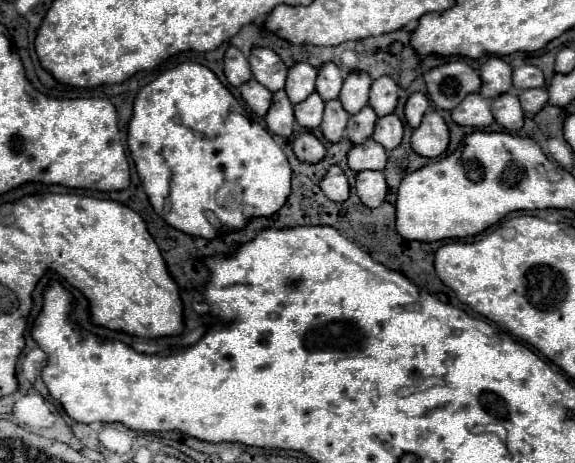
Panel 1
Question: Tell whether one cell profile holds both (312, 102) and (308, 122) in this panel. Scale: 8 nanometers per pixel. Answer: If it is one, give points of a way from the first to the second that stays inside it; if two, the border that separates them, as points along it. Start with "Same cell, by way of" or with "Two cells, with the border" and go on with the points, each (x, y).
Same cell, by way of (303, 115)

